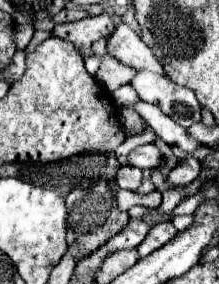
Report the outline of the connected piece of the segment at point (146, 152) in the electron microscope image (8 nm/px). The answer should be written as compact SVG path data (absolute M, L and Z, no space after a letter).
M154 144L138 146L128 158L128 166L138 166L142 170L144 168L158 168L162 162L164 162L164 156Z

